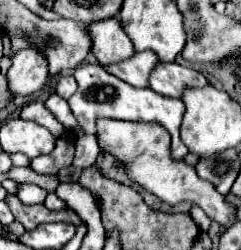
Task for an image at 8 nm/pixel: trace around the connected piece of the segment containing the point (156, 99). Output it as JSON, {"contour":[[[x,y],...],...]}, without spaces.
{"contour":[[[83,64],[73,74],[79,82],[79,90],[69,98],[69,106],[79,126],[87,134],[95,134],[97,118],[113,118],[113,120],[129,120],[129,122],[159,122],[171,134],[171,158],[183,160],[189,152],[187,146],[179,138],[179,126],[183,120],[185,104],[183,100],[171,100],[167,96],[159,96],[149,88],[135,88],[121,78],[109,74],[101,64]]]}

